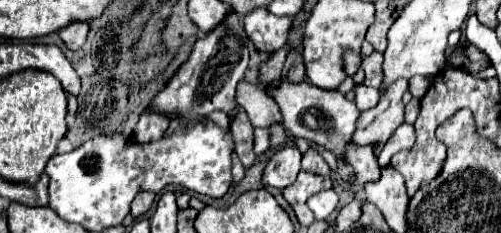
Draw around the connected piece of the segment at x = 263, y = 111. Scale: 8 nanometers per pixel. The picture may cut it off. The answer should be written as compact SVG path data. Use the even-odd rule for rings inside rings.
M240 81L236 101L246 109L254 127L268 127L274 121L280 123L280 111L276 107L276 101L266 93L266 89Z

